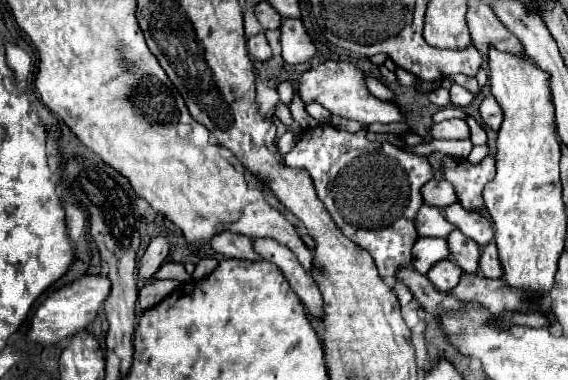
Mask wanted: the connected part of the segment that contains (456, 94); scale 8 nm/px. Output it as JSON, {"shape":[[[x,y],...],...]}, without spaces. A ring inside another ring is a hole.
{"shape":[[[457,83],[451,85],[449,93],[451,93],[451,103],[457,105],[457,107],[465,107],[465,105],[469,105],[471,101],[475,101],[475,97],[477,97],[475,93],[467,91],[465,87],[461,87],[461,85],[457,85]]]}

